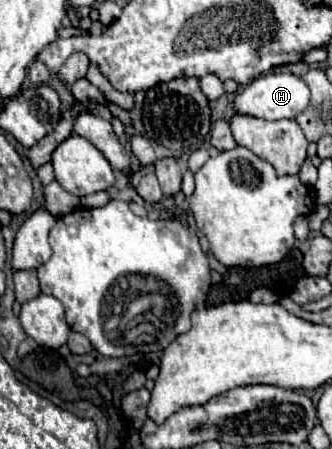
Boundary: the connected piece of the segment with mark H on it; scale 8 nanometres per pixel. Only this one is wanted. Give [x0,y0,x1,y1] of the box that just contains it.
[232,72,310,120]

